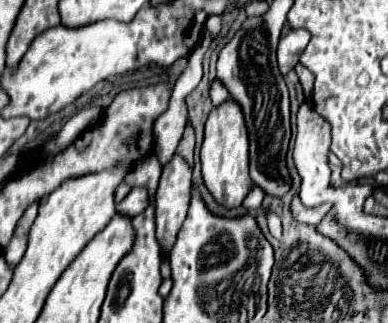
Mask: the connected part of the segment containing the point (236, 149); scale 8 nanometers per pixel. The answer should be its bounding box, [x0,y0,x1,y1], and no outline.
[200,100,254,208]

